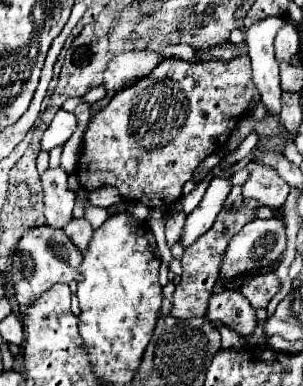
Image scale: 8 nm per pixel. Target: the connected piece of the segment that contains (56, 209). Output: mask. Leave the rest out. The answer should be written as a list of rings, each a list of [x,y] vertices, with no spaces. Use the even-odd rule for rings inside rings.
[[[58,167],[58,169],[46,169],[40,179],[44,189],[46,223],[56,229],[62,229],[66,221],[70,221],[74,209],[74,191],[66,183],[68,175],[64,173],[62,167]]]

